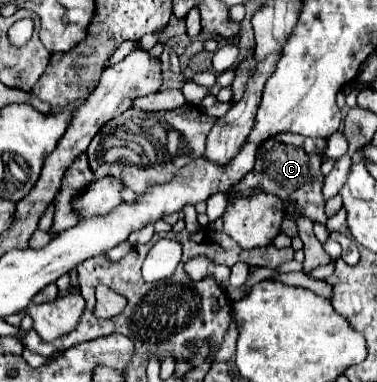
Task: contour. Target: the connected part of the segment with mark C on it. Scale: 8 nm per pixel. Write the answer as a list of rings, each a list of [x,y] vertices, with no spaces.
[[[277,135],[273,137],[273,141],[265,141],[265,145],[261,145],[261,149],[257,151],[257,161],[253,171],[247,173],[245,181],[241,181],[241,185],[233,189],[233,193],[229,195],[261,189],[281,197],[285,205],[295,201],[295,219],[285,217],[281,225],[281,231],[287,233],[289,237],[297,237],[297,213],[305,213],[305,217],[309,217],[311,221],[325,223],[327,215],[325,215],[325,201],[321,193],[325,177],[319,171],[321,161],[317,161],[317,153],[321,153],[321,145],[325,145],[325,139],[305,139],[305,147],[295,147],[287,143],[287,135]]]

